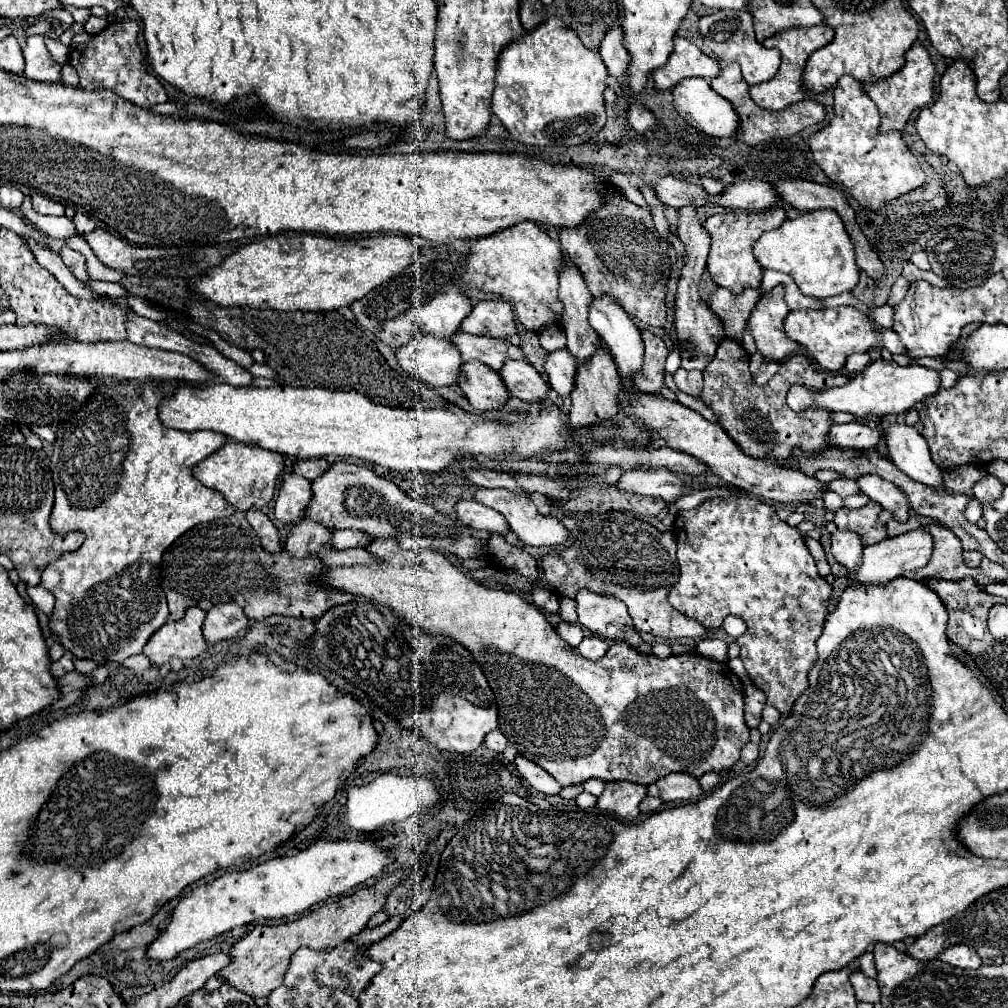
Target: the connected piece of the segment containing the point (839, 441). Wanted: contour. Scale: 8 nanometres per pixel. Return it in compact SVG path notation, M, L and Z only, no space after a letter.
M858 422L850 424L834 424L828 432L828 446L836 448L852 448L852 450L870 450L880 440L880 430L870 428Z

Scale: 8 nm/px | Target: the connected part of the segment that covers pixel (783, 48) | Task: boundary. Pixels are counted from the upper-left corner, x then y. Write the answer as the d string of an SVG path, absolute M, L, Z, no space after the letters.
M818 24L818 26L806 26L806 28L790 28L790 30L784 30L784 32L776 34L776 36L770 36L768 40L764 40L762 44L766 48L778 48L780 50L782 64L780 64L780 70L776 72L776 76L772 80L762 82L762 84L750 88L752 100L758 106L766 108L766 110L782 110L782 108L786 108L790 104L796 104L796 102L806 100L806 94L808 92L804 88L804 82L802 82L804 80L802 74L804 74L806 60L808 60L808 56L814 50L818 50L824 44L832 42L832 38L834 38L834 28L830 28L828 24Z

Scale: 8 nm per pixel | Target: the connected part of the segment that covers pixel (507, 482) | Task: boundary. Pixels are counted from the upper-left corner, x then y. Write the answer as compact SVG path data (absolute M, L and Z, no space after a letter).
M464 470L462 472L466 480L470 480L476 486L482 488L508 488L514 492L520 492L516 486L516 480L506 472L492 472L492 470Z

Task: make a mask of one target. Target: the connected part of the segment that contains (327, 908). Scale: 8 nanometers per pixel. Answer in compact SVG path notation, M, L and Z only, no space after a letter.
M396 870L380 878L372 888L362 888L346 898L332 900L294 922L282 922L274 926L256 926L254 930L248 932L246 938L242 938L240 942L232 946L230 950L232 962L224 970L220 970L220 974L234 988L238 988L244 994L250 994L252 998L268 996L274 988L282 984L290 958L298 948L308 946L314 950L332 950L336 944L342 944L350 940L352 936L356 936L358 932L362 932L368 920L384 906L390 890L400 884L400 878L402 878L402 872Z

